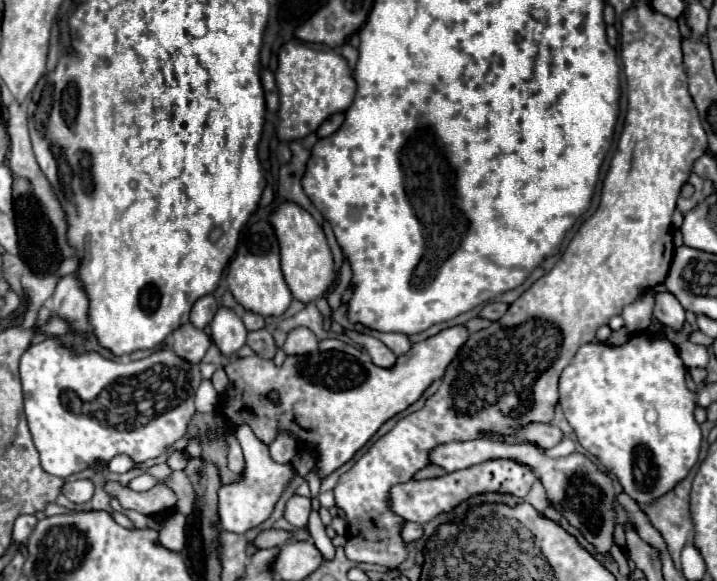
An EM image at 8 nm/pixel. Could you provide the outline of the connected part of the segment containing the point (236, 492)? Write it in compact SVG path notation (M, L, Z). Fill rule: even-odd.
M243 424L243 434L239 436L239 442L245 454L245 470L239 482L233 482L219 490L219 528L235 534L245 534L249 528L263 524L271 516L275 504L295 478L295 470L291 462L275 462L269 454L269 446L261 442L247 424Z

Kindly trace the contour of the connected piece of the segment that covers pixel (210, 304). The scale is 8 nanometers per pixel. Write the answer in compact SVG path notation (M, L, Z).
M207 294L207 296L199 298L193 304L193 308L191 308L191 324L195 328L201 328L203 330L205 326L211 324L215 312L217 312L217 302L215 302L215 298L211 294Z

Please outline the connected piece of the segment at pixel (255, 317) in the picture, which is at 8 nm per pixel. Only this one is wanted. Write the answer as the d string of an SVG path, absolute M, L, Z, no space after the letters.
M245 312L241 320L243 320L243 324L245 324L247 330L261 330L261 328L265 326L263 316L259 316L259 314L255 314L255 312Z

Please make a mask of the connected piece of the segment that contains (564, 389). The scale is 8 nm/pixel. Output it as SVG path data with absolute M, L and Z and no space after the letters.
M641 332L623 346L583 344L559 378L559 404L585 452L615 474L623 492L637 504L653 504L671 492L697 462L701 430L693 418L695 392L685 388L685 364L667 338Z

